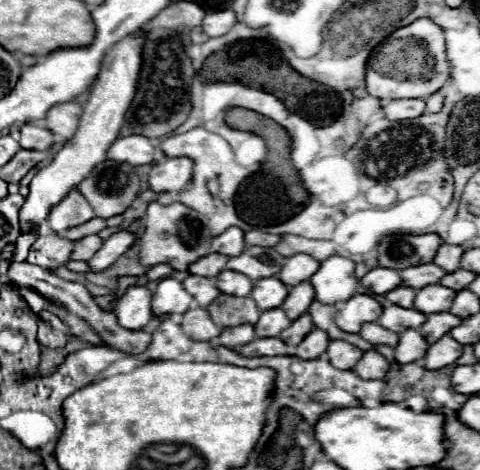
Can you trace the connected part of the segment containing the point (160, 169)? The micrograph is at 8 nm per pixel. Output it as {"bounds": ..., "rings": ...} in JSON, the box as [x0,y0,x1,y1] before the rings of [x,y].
{"bounds":[150,157,194,191],"rings":[[[160,157],[150,171],[154,191],[182,191],[192,179],[194,161],[188,157]]]}

